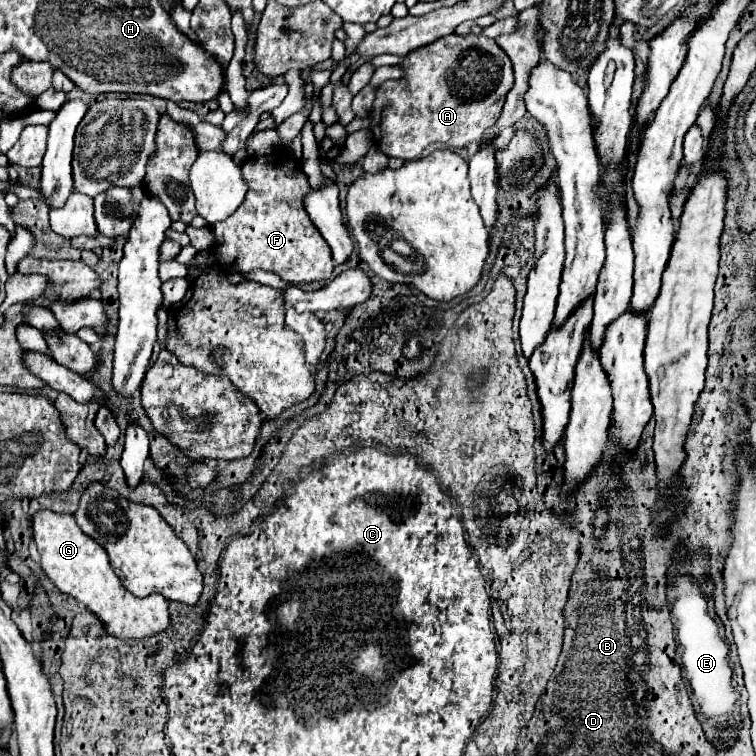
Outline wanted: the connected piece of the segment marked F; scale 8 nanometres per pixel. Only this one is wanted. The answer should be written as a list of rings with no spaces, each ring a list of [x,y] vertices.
[[[263,155],[263,157],[251,157],[241,167],[243,177],[249,185],[245,201],[239,205],[239,209],[227,219],[217,225],[213,225],[213,235],[217,239],[215,255],[223,269],[227,271],[239,271],[249,273],[253,269],[265,269],[277,273],[281,279],[301,285],[301,283],[324,282],[331,279],[335,265],[333,264],[331,249],[327,241],[317,233],[317,227],[309,221],[309,215],[305,213],[305,193],[309,193],[307,177],[301,169],[301,163],[287,157],[275,157],[275,155]]]

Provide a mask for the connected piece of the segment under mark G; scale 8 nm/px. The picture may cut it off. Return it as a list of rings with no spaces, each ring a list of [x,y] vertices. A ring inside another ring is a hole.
[[[39,511],[33,519],[33,541],[41,557],[41,567],[55,587],[85,603],[109,635],[117,639],[145,639],[169,629],[169,601],[161,595],[139,599],[129,593],[113,573],[105,549],[101,549],[101,545],[97,545],[89,535],[81,533],[73,515]]]

